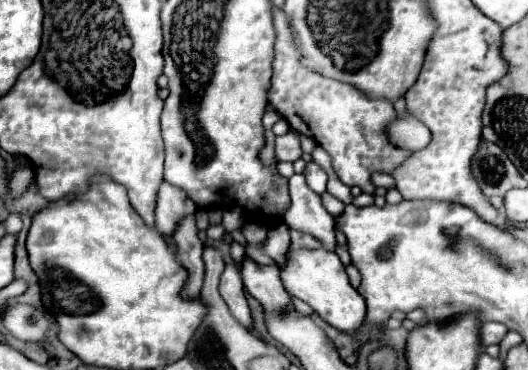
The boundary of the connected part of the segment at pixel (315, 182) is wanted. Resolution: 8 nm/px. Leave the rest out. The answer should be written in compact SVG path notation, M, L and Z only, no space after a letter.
M308 162L308 164L306 164L304 176L306 176L308 186L310 186L314 192L322 194L322 192L326 190L326 180L328 180L328 178L326 178L326 172L324 172L316 162Z

